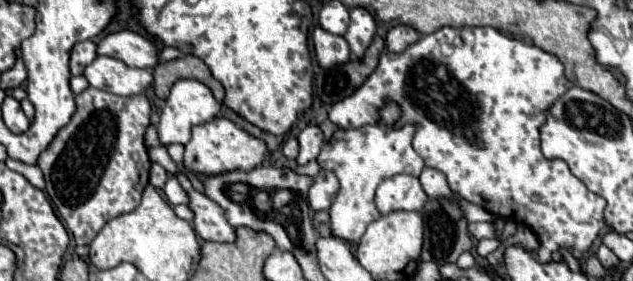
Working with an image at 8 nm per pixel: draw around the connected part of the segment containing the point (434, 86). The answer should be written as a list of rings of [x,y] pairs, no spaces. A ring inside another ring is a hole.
[[[442,27],[436,33],[420,37],[420,41],[416,41],[414,45],[410,45],[404,53],[388,53],[388,51],[382,53],[376,71],[364,81],[364,85],[360,89],[356,89],[356,93],[352,93],[352,97],[346,97],[344,101],[332,103],[332,107],[328,111],[328,117],[330,117],[332,123],[336,123],[342,129],[356,129],[356,127],[362,127],[362,125],[368,125],[368,123],[376,123],[378,121],[378,109],[388,99],[396,101],[400,105],[400,109],[402,109],[402,119],[398,121],[398,125],[404,125],[404,123],[414,123],[416,125],[418,123],[418,129],[414,133],[414,149],[416,149],[416,153],[424,159],[426,167],[438,169],[440,173],[446,175],[448,185],[450,185],[450,189],[456,195],[460,195],[462,199],[466,199],[470,203],[482,205],[486,211],[490,211],[490,213],[494,213],[494,215],[498,215],[498,217],[502,217],[506,221],[528,225],[538,235],[538,239],[540,239],[538,259],[542,263],[550,261],[552,259],[550,257],[552,251],[556,251],[560,247],[568,247],[574,253],[574,257],[580,259],[590,249],[590,245],[594,243],[594,239],[600,233],[600,229],[606,227],[606,221],[604,221],[604,205],[606,205],[606,201],[604,201],[604,197],[596,197],[596,193],[592,193],[578,177],[574,177],[572,171],[568,169],[568,165],[564,165],[564,161],[560,161],[560,159],[548,161],[540,153],[540,125],[544,125],[544,117],[548,115],[548,105],[552,105],[552,101],[556,101],[556,97],[562,97],[570,87],[572,87],[572,81],[568,81],[568,77],[564,73],[562,61],[556,55],[552,55],[552,53],[548,53],[548,51],[536,47],[536,45],[528,45],[524,41],[508,37],[508,35],[500,33],[494,27],[458,27],[458,29],[454,29],[454,27]],[[442,43],[454,45],[454,53],[450,57],[444,57],[440,53],[440,45]]]

